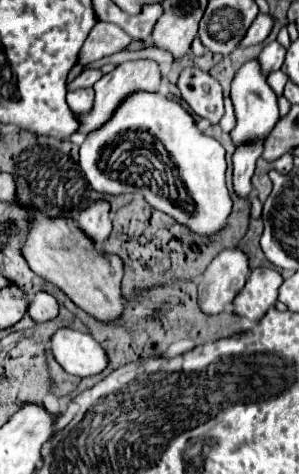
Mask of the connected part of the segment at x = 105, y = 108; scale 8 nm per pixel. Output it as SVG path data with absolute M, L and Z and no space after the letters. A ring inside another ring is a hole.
M138 59L138 61L126 61L126 63L120 63L114 71L106 73L106 75L96 83L94 109L92 109L88 115L78 117L78 121L80 121L80 129L78 129L78 133L86 135L86 133L98 129L100 125L104 125L104 123L110 119L110 115L114 113L114 109L120 105L120 101L122 101L126 95L130 95L130 93L134 93L134 91L138 91L138 89L144 89L144 91L158 91L160 77L162 77L160 67L158 67L158 63L152 61L152 59Z

